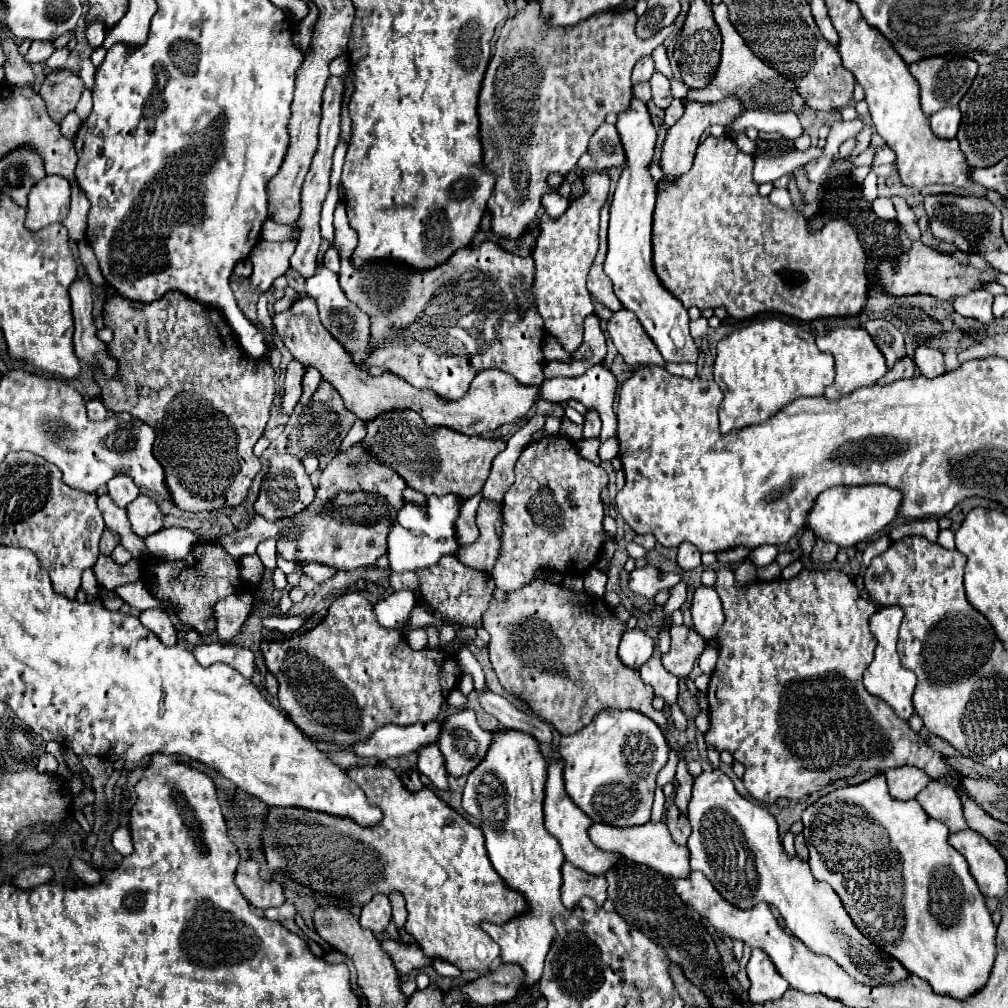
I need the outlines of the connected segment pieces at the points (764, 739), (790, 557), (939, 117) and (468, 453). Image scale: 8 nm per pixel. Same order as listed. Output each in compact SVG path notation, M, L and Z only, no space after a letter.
M723 568L717 572L715 590L717 590L717 594L725 606L725 624L721 626L721 630L717 634L717 638L719 638L719 662L717 662L717 668L711 676L711 684L707 688L711 726L709 726L709 732L705 734L705 742L707 742L707 746L715 746L719 752L729 750L733 754L733 758L745 766L743 784L755 800L767 802L767 804L775 802L777 798L797 800L797 798L803 798L803 796L809 796L809 794L821 790L823 786L831 784L837 778L855 776L861 770L887 772L887 770L899 768L899 766L921 768L931 780L945 780L953 788L959 788L959 776L961 774L951 770L949 766L945 766L941 762L939 752L931 750L925 744L925 740L907 726L907 722L895 718L893 710L885 702L881 702L879 698L875 698L873 694L869 694L865 690L863 672L871 664L873 650L877 646L877 642L873 640L873 636L869 632L869 618L875 614L877 606L871 600L859 596L859 590L855 588L855 584L851 582L851 578L845 572L839 572L839 570L823 570L823 572L821 570L803 570L799 576L795 576L791 580L777 578L773 582L753 582L747 588L739 588L739 586L735 586L733 572Z
M797 548L793 552L779 552L779 556L777 556L777 564L781 566L781 568L787 568L789 564L793 564L795 560L800 558L801 548Z
M957 106L943 108L931 116L931 130L935 132L935 136L939 136L943 140L955 138L957 128L959 128L959 120L961 120L961 112Z
M411 410L383 412L383 416L367 420L365 430L367 434L361 440L363 450L371 452L383 466L395 468L409 488L425 496L457 494L465 500L475 496L489 476L493 458L507 446L501 438L465 436L445 426L427 428L423 418Z

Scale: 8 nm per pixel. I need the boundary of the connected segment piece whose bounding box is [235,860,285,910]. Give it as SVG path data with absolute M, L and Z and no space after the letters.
M245 860L237 868L235 882L243 896L249 900L249 904L257 908L279 908L285 902L283 888L279 882L261 882L257 874L257 864L251 860Z

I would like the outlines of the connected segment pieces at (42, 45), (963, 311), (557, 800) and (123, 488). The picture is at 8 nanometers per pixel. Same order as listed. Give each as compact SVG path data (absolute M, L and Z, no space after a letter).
M35 40L33 44L31 44L31 48L29 48L29 52L25 54L25 62L27 64L43 64L51 54L53 54L53 50L55 50L55 46L53 46L53 42L43 42L43 40Z
M975 288L965 296L955 296L951 304L953 304L953 310L961 316L977 318L983 324L989 324L993 320L993 314L991 314L993 296L987 294L983 288Z
M563 762L551 764L547 768L547 784L545 784L545 804L543 804L543 810L545 810L545 828L547 828L547 832L557 838L557 842L559 842L563 854L565 854L565 860L571 862L575 868L587 872L589 876L607 876L609 868L619 864L621 856L595 848L595 844L591 844L591 840L587 838L587 828L593 822L591 822L591 818L583 810L579 810L571 802L571 798L567 798L565 788L563 788Z
M117 474L115 478L111 478L107 482L107 488L109 488L109 496L111 500L119 506L119 508L125 508L129 502L133 502L137 496L139 496L139 488L133 484L131 478L123 476L123 474Z

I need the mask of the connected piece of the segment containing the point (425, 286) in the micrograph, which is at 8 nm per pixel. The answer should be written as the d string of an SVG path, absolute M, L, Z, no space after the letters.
M337 204L335 208L335 248L341 258L339 268L339 284L343 286L347 296L367 296L367 314L371 320L371 352L367 354L367 360L359 364L363 370L369 370L373 366L381 366L389 370L391 374L397 374L399 378L407 380L419 390L431 390L437 392L443 400L459 400L473 378L487 370L497 368L513 378L517 378L521 384L529 386L541 386L543 384L543 320L535 308L529 308L527 312L519 310L517 296L513 292L513 280L527 276L531 280L533 276L533 260L521 258L517 254L505 252L495 242L483 242L477 248L459 248L447 262L429 268L419 270L411 268L401 262L381 260L381 262L367 262L361 268L355 268L353 264L353 252L357 248L357 232L349 226L345 204Z

